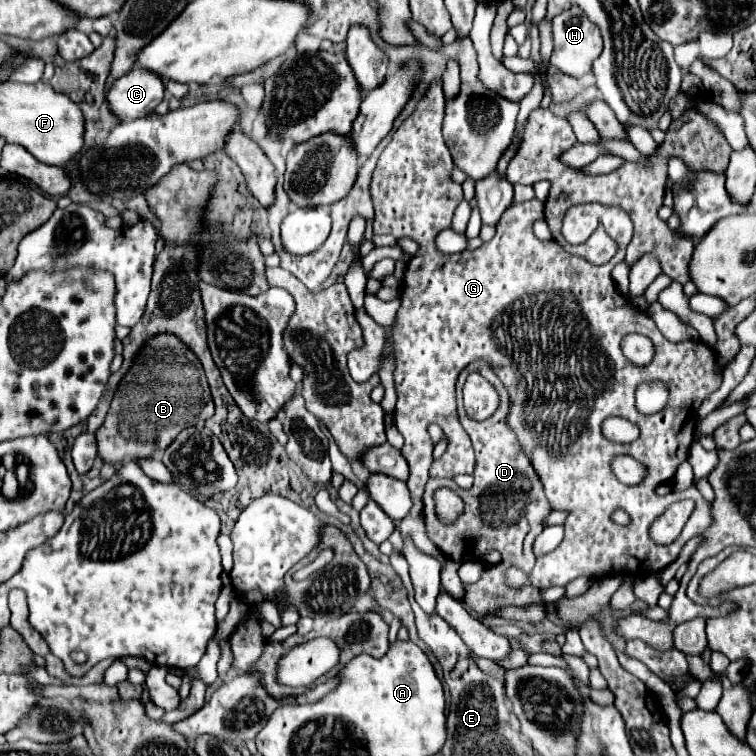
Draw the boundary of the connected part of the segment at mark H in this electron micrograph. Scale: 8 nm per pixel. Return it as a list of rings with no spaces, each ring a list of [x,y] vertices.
[[[572,5],[568,11],[560,13],[552,19],[554,27],[554,51],[550,57],[550,63],[562,69],[562,73],[572,77],[582,77],[592,69],[592,61],[602,53],[602,35],[600,29],[578,9],[578,5]]]

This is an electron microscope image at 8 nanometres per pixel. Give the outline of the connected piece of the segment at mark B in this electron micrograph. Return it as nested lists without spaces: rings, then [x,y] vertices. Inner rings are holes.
[[[158,333],[148,339],[120,379],[106,421],[96,433],[98,453],[108,463],[152,457],[158,449],[166,449],[182,429],[214,415],[212,395],[198,357],[172,333]]]

